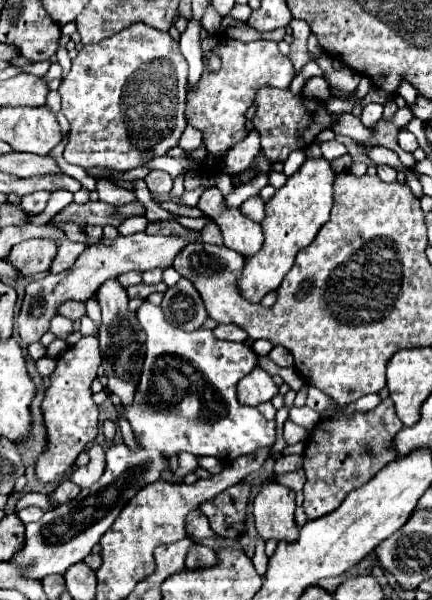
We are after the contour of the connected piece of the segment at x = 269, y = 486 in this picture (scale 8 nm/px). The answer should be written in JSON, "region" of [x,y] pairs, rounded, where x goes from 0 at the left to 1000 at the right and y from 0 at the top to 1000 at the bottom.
{"region":[[[637,797],[613,800],[600,823],[586,833],[586,860],[595,887],[609,900],[664,900],[683,903],[692,897],[692,880],[678,867],[683,853],[683,820]]]}

